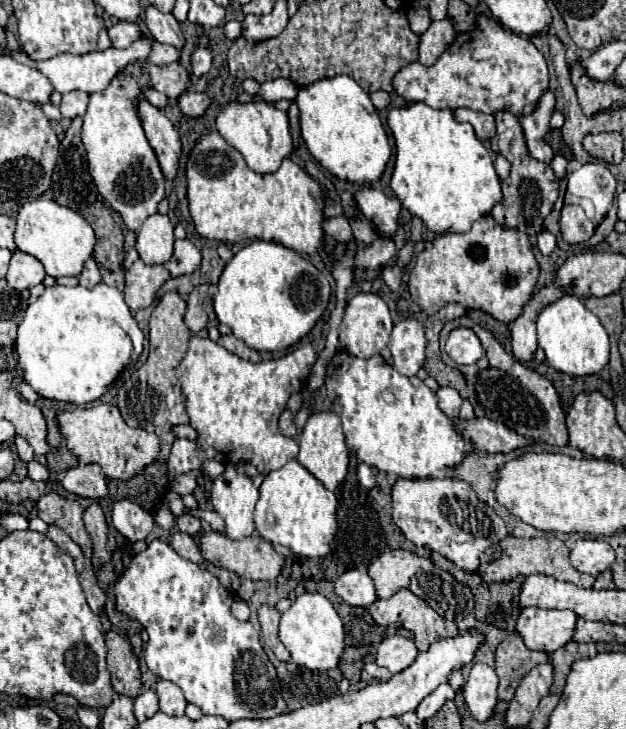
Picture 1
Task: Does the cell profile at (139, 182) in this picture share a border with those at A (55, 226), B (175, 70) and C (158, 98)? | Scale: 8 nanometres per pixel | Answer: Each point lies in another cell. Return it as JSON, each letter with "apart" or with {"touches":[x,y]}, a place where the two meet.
{"A":"apart","B":{"touches":[144,75]},"C":{"touches":[141,92]}}

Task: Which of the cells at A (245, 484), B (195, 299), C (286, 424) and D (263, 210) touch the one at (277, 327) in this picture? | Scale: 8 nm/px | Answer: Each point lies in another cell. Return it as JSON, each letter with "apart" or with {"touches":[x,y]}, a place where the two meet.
{"A":"apart","B":{"touches":[210,300]},"C":"apart","D":{"touches":[280,244]}}

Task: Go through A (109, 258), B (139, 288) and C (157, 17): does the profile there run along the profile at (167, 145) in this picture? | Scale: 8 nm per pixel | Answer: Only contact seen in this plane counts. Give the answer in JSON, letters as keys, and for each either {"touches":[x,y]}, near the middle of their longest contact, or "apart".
{"A":"apart","B":"apart","C":"apart"}

